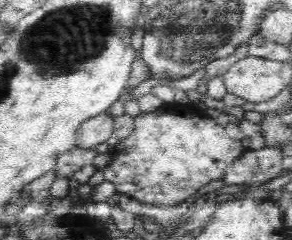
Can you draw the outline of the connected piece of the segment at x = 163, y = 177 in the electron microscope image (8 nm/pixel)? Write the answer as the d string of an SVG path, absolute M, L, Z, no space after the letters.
M154 110L141 112L133 118L134 130L113 147L111 163L103 169L103 174L105 179L115 185L117 193L138 199L142 203L164 207L183 202L200 187L220 179L226 167L246 151L240 140L229 138L224 130L225 127L206 114L189 116Z

